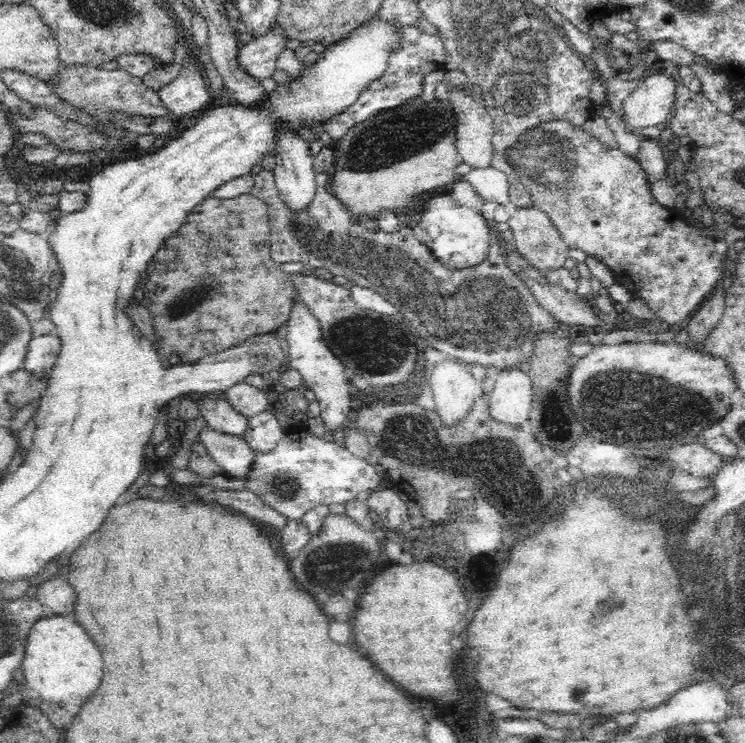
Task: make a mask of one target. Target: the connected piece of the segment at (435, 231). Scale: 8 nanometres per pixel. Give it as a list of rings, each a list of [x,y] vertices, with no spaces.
[[[436,196],[428,202],[426,212],[422,214],[420,228],[424,234],[424,246],[427,246],[436,260],[450,272],[474,268],[482,264],[492,244],[491,232],[487,220],[480,212],[460,206],[450,196]]]

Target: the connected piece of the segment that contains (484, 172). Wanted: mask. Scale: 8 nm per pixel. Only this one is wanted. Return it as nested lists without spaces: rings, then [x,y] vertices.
[[[492,163],[486,166],[473,166],[465,178],[482,196],[486,205],[490,203],[506,204],[509,202],[508,175]]]

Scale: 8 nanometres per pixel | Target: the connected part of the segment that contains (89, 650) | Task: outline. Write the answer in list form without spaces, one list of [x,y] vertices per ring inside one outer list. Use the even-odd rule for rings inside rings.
[[[48,615],[36,620],[26,633],[21,666],[26,688],[40,701],[57,705],[80,704],[100,684],[100,652],[70,615]]]

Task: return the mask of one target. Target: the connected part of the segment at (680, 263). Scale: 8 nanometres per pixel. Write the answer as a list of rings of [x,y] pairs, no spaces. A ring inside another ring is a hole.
[[[560,120],[551,121],[532,128],[520,140],[521,142],[516,144],[516,147],[512,150],[511,161],[512,165],[516,167],[518,174],[520,174],[520,177],[523,178],[524,183],[528,185],[528,189],[532,191],[532,205],[547,212],[553,224],[562,233],[562,238],[568,245],[568,248],[580,248],[586,254],[604,262],[613,273],[613,276],[616,276],[618,281],[624,283],[624,286],[628,287],[631,293],[638,293],[638,295],[644,297],[644,300],[648,302],[650,308],[655,312],[655,316],[658,316],[669,324],[675,324],[678,321],[688,318],[696,310],[696,307],[710,294],[710,291],[718,284],[719,280],[721,280],[721,276],[725,270],[724,256],[716,251],[716,247],[718,246],[717,240],[706,238],[699,234],[699,232],[696,232],[694,228],[688,227],[686,221],[684,221],[684,217],[682,217],[680,208],[664,208],[660,206],[649,193],[649,182],[646,180],[646,175],[640,163],[634,160],[634,158],[622,153],[620,149],[605,149],[599,140],[586,134],[581,128],[576,128],[572,124]]]

